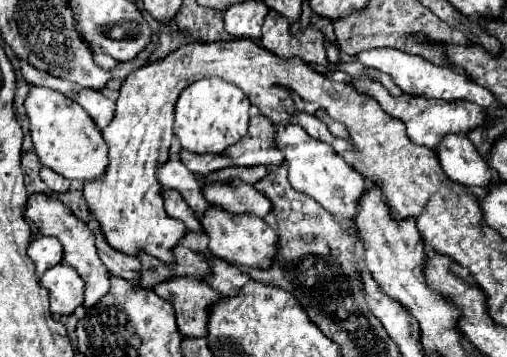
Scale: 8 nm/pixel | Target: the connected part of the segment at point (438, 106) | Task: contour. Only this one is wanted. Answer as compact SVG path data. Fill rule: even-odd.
M357 76L357 82L353 86L357 88L357 92L367 92L369 96L375 96L375 100L379 100L381 108L387 114L403 120L403 124L407 126L407 136L411 138L413 144L419 144L419 146L437 148L439 142L445 136L449 136L449 134L467 134L467 132L475 130L477 126L483 126L487 122L485 108L477 106L473 102L467 102L467 100L447 102L447 100L435 100L435 98L423 98L423 96L409 96L409 94L393 98L391 94L387 94L387 90L379 82L373 82L367 76Z

